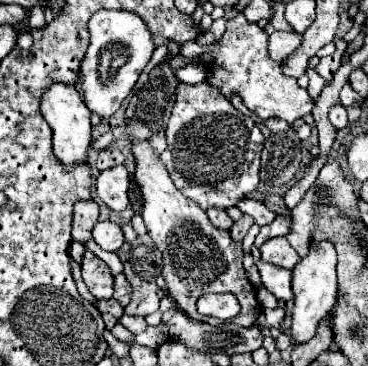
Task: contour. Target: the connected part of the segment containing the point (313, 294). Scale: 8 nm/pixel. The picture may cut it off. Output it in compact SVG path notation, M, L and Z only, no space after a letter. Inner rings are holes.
M330 242L310 244L308 254L292 270L292 290L294 290L294 310L292 310L292 338L296 344L308 342L316 334L318 322L334 308L338 296L338 276L336 276L336 248Z

